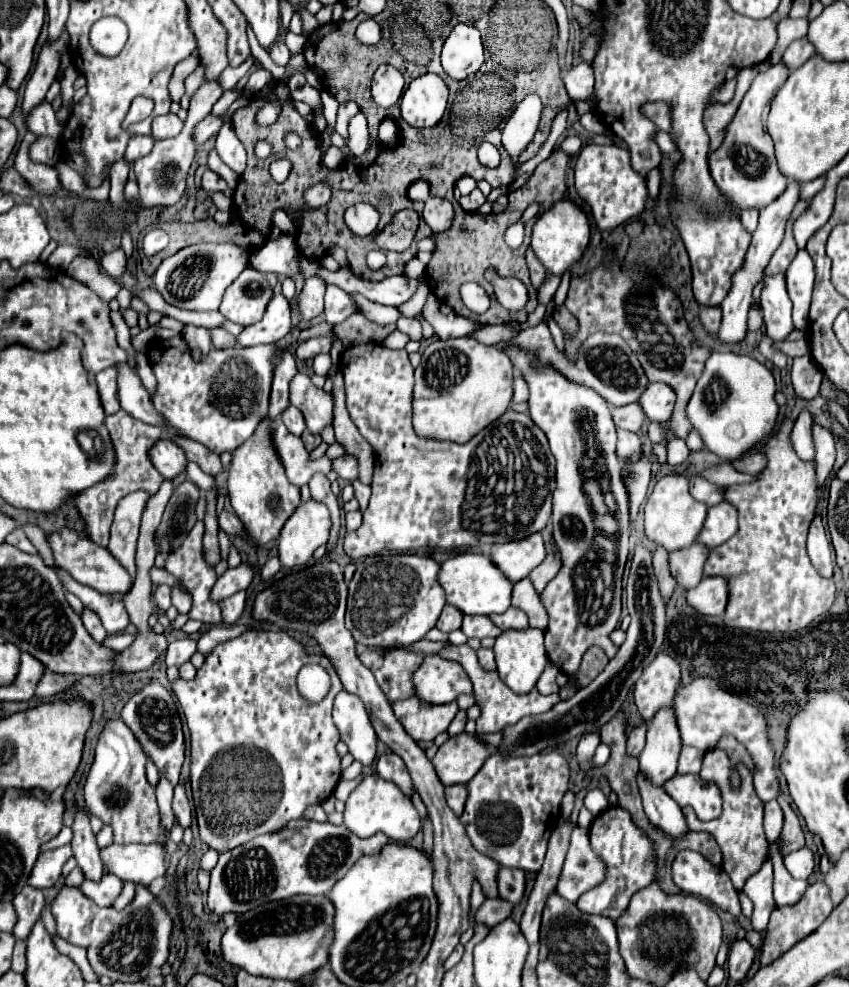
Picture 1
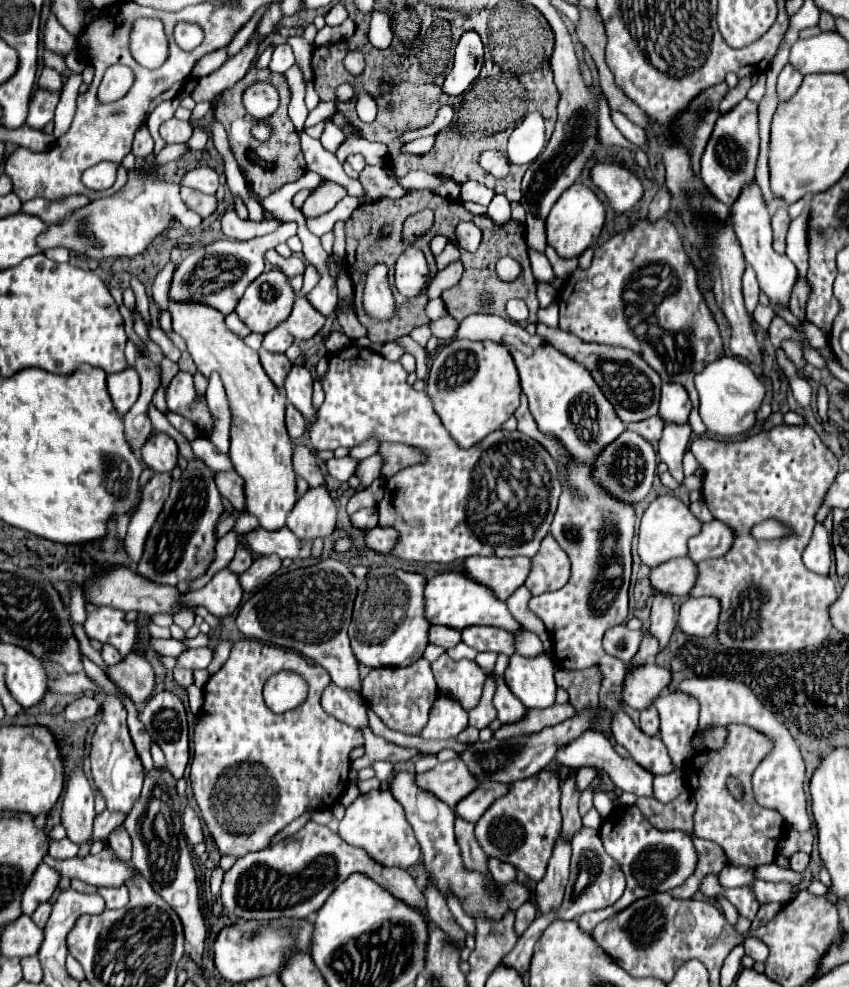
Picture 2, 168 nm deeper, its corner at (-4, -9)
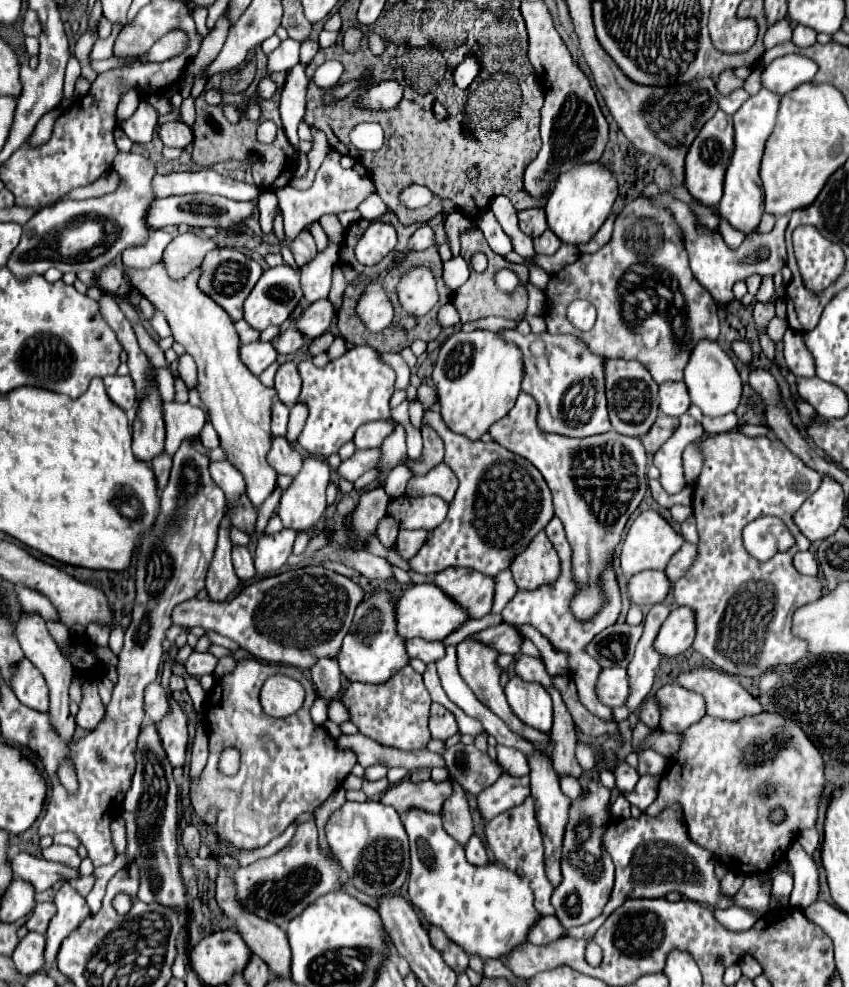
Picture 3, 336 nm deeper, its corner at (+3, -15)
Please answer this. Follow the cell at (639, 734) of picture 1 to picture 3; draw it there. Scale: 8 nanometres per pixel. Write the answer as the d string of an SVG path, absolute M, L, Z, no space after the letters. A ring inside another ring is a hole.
M646 698L638 710L638 718L642 724L650 726L650 728L656 728L658 726L658 718L660 718L660 712L658 712L658 706L654 704L652 698Z

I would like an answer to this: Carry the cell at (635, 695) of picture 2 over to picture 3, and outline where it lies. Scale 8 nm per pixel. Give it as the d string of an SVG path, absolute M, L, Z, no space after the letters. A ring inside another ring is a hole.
M604 668L600 672L596 686L598 686L596 688L598 698L610 708L618 708L618 706L626 704L626 700L628 700L630 676L622 668Z

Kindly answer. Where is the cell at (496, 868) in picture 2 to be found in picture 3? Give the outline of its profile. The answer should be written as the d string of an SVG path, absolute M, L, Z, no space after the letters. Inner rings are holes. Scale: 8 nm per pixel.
M474 834L468 844L466 844L466 858L470 864L474 866L482 866L482 864L490 864L490 858L488 858L488 852L486 852L486 846L484 842Z

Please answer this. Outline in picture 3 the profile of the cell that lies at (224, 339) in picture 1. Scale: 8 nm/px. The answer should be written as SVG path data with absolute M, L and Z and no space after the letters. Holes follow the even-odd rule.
M156 264L148 270L130 270L130 282L134 288L138 288L168 320L172 328L174 340L184 346L184 350L194 358L198 366L198 394L208 408L208 418L212 426L216 428L220 436L220 446L226 452L226 460L238 468L238 472L244 476L246 482L246 496L254 504L254 508L260 508L264 500L276 490L276 478L278 474L274 468L270 468L266 456L270 452L270 420L272 420L272 404L276 398L276 390L268 388L260 382L258 376L254 376L246 364L242 364L238 352L240 352L240 340L238 332L234 328L232 318L225 310L222 310L214 300L210 300L198 286L198 270L194 270L188 278L180 282L172 282L166 276L164 264ZM194 314L196 314L196 342L194 342ZM178 322L186 322L186 326L192 326L192 336L186 334L180 336L176 326ZM218 332L218 334L216 334Z

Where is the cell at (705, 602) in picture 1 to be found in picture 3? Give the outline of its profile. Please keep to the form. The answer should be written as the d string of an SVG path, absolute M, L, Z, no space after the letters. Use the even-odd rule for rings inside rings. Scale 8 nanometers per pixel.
M678 606L664 620L654 646L662 656L678 656L692 646L694 636L696 636L694 610Z

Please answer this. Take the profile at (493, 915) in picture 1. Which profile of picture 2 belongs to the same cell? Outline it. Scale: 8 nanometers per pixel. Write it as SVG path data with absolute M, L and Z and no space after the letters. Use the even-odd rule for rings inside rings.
M525 902L525 906L521 906L521 910L517 910L515 914L517 934L523 934L529 928L529 924L535 920L535 916L537 916L537 906L531 902Z

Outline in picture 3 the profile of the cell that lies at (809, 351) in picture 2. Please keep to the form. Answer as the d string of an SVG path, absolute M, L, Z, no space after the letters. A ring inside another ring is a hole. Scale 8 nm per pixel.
M764 276L764 282L762 282L762 286L760 286L758 294L756 294L756 300L766 304L766 302L772 300L772 296L774 296L774 282L772 282L772 278Z

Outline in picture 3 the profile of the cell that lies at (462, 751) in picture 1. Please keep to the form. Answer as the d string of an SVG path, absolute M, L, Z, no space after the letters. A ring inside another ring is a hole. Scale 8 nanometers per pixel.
M402 780L402 782L394 784L392 788L388 788L380 800L382 800L382 804L394 806L398 814L402 814L410 808L420 808L426 812L440 812L442 804L446 802L446 796L450 796L450 792L452 792L450 780L444 780L444 782Z

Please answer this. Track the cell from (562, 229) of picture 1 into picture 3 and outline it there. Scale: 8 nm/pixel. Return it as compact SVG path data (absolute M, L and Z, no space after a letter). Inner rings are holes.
M580 164L570 172L562 174L546 202L548 228L564 242L572 246L586 244L608 218L612 204L618 196L618 184L608 168L596 164Z

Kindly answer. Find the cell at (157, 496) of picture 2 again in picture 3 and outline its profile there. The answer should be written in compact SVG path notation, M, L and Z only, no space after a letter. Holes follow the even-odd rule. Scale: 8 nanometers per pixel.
M166 452L152 460L152 470L154 470L154 476L156 476L158 492L162 492L166 488L166 482L168 482L168 476L170 476L170 468L172 468L172 458Z

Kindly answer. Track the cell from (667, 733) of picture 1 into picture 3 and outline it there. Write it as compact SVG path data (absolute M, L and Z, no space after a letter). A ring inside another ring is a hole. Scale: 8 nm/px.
M678 684L662 686L654 700L660 708L662 730L686 730L704 716L704 698Z

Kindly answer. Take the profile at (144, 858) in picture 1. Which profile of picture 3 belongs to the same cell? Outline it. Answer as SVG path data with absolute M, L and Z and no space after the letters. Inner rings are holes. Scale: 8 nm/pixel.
M20 852L12 858L12 870L14 878L30 880L36 888L36 892L44 892L52 888L56 882L66 882L70 878L78 878L80 870L78 868L66 868L66 864L58 862L48 862L44 858Z

